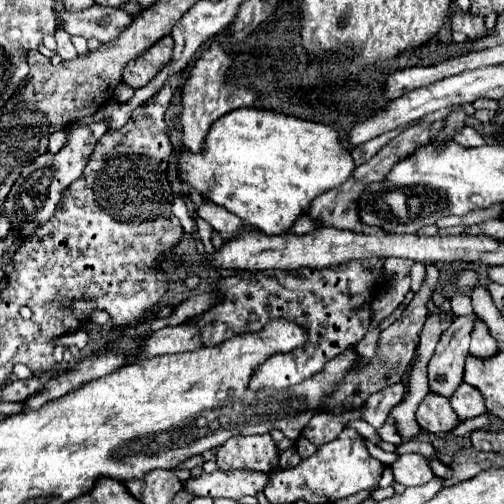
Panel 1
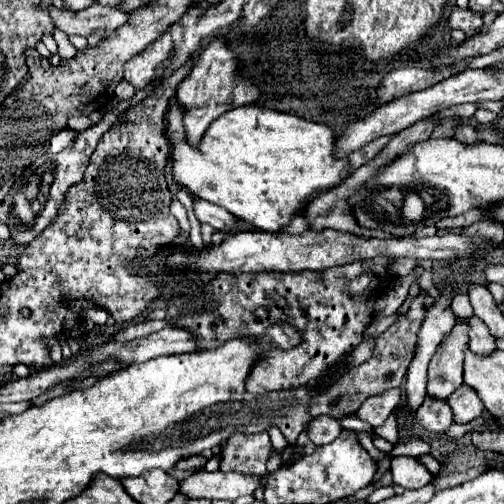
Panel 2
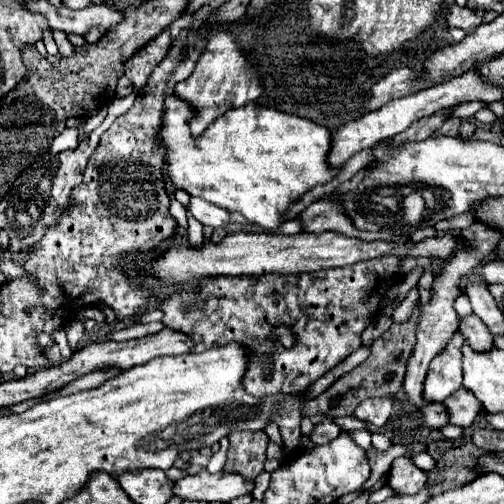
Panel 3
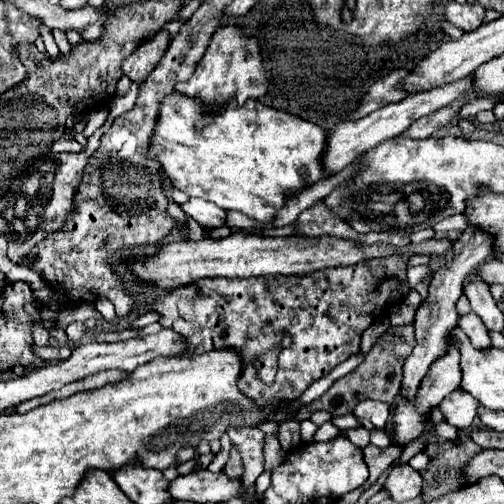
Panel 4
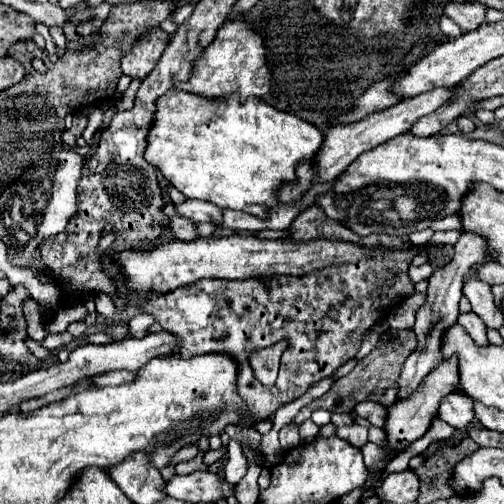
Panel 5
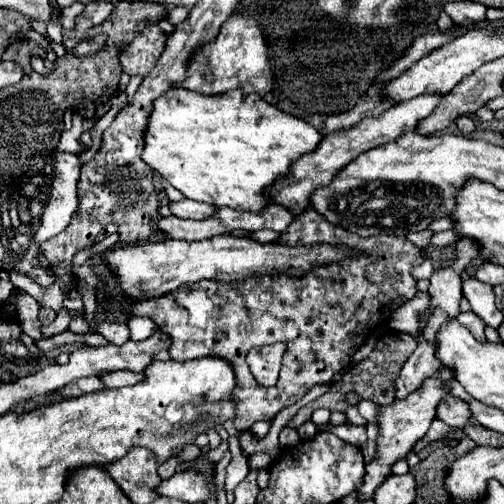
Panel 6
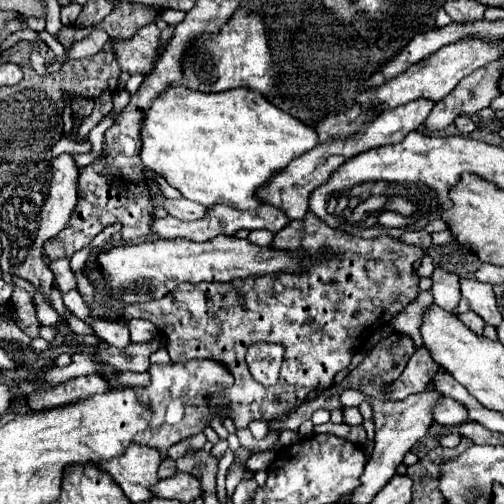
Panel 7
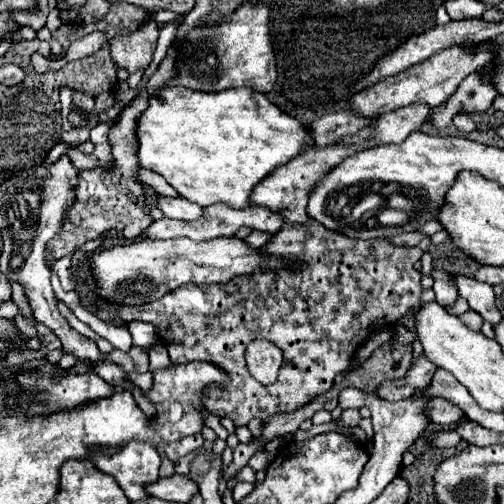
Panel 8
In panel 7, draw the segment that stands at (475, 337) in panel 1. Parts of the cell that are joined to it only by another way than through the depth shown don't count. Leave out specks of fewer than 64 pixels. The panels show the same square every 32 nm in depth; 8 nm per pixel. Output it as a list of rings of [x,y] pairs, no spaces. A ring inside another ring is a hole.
[[[466,312],[466,314],[458,314],[458,318],[474,332],[474,334],[478,334],[478,336],[482,336],[482,328],[484,328],[484,320],[476,314],[476,312]]]

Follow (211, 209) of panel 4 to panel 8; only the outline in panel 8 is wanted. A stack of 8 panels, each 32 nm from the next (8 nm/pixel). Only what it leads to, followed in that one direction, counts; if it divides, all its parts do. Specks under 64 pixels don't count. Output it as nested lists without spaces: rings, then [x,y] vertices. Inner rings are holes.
[[[158,194],[158,208],[166,218],[176,218],[176,220],[198,220],[202,216],[202,208],[186,198],[168,198]]]

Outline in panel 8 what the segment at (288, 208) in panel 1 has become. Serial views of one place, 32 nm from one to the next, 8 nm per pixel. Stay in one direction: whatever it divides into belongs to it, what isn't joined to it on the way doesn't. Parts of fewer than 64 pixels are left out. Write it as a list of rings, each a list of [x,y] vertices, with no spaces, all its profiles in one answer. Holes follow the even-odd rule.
[[[164,86],[150,96],[148,108],[142,116],[138,116],[136,138],[140,168],[148,168],[164,176],[182,198],[200,206],[222,202],[232,208],[248,208],[250,192],[260,180],[312,146],[310,132],[298,124],[296,118],[284,114],[264,94],[252,88],[232,88],[216,94],[204,94],[184,86]]]

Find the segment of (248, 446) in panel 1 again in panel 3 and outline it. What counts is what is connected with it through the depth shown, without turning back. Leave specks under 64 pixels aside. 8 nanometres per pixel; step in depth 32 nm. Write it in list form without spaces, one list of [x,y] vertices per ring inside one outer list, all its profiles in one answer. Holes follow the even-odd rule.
[[[230,432],[228,438],[230,450],[224,470],[234,468],[240,472],[240,476],[246,476],[246,480],[254,480],[258,474],[262,474],[268,446],[266,432]]]

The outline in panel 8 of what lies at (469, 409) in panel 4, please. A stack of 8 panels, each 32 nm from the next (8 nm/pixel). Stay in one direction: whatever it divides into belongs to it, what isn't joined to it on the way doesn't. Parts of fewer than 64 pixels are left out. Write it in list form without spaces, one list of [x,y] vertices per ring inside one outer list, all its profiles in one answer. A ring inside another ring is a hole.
[[[430,400],[426,406],[426,416],[432,424],[448,428],[452,424],[458,424],[464,418],[464,412],[448,400]]]

